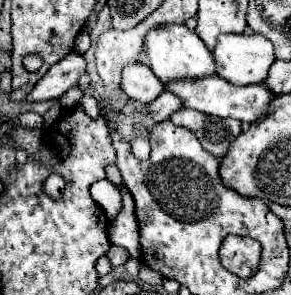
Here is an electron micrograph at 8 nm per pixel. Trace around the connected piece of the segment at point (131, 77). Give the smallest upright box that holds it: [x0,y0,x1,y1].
[121,62,163,104]

